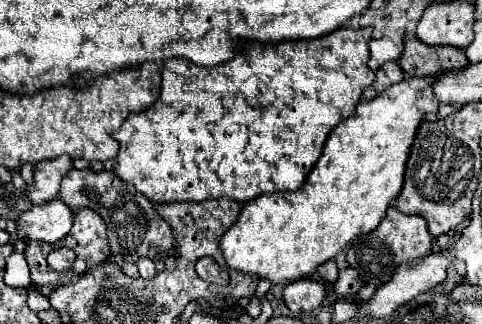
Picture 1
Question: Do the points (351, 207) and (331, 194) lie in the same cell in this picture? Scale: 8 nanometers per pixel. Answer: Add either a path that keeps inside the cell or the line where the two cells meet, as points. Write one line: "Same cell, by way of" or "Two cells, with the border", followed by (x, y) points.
Same cell, by way of (339, 200)

